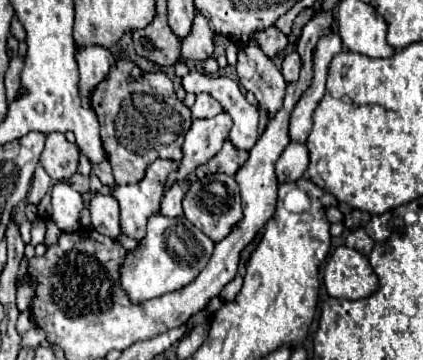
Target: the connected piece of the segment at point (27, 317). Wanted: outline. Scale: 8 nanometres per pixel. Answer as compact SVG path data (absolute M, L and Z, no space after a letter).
M25 311L20 313L16 323L16 329L20 335L23 335L27 331L29 331L32 327L35 326L36 325L31 317L30 311Z

